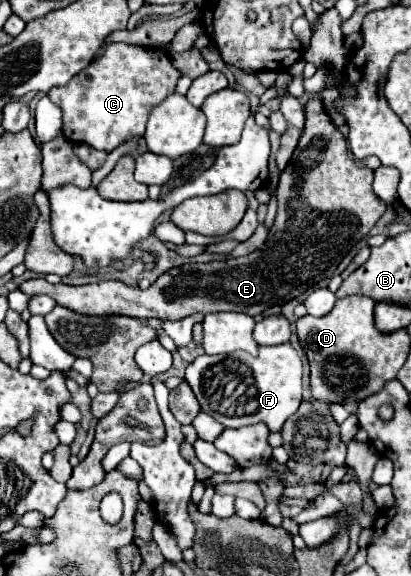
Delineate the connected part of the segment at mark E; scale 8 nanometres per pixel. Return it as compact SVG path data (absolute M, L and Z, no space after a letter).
M311 98L305 104L305 130L293 160L283 170L275 196L277 216L265 246L249 256L209 264L183 264L161 274L147 290L127 286L119 280L105 280L87 286L49 284L43 278L27 280L19 288L29 294L47 294L57 304L87 316L123 314L133 318L183 320L191 314L243 312L261 314L265 308L285 304L297 294L305 294L321 280L329 280L345 254L369 234L383 216L385 204L373 192L373 170L357 166L349 158L347 140L325 112L323 100Z

